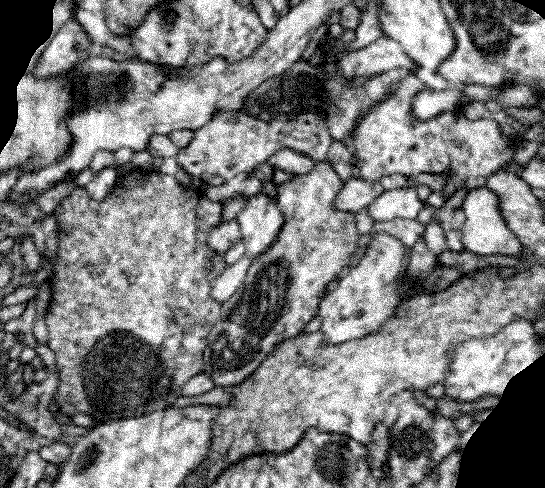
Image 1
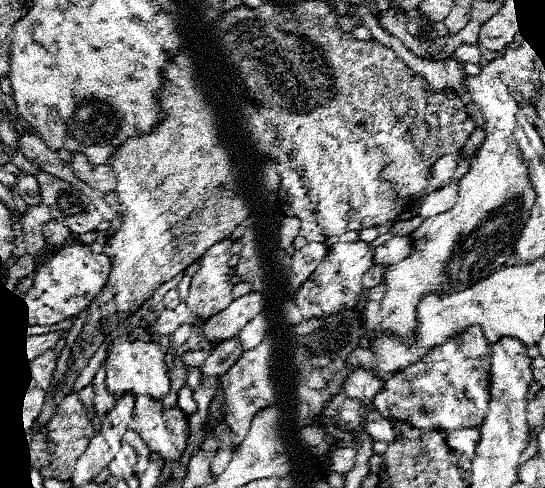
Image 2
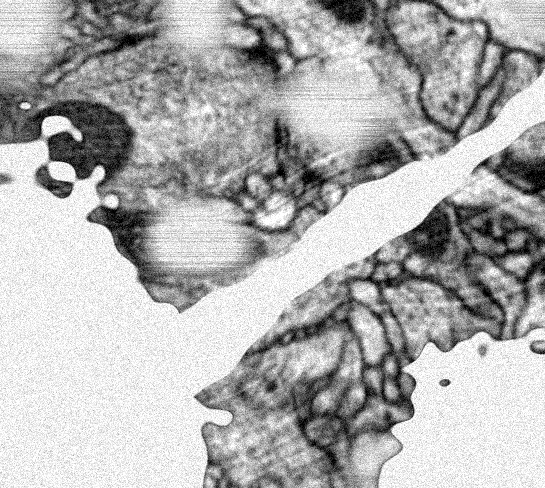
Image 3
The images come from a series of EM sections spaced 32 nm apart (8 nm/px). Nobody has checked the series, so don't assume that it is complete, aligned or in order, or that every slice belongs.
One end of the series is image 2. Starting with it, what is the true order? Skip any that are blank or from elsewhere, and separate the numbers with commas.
2, 3, 1

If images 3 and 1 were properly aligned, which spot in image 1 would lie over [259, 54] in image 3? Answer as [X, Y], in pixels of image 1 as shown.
[123, 176]

